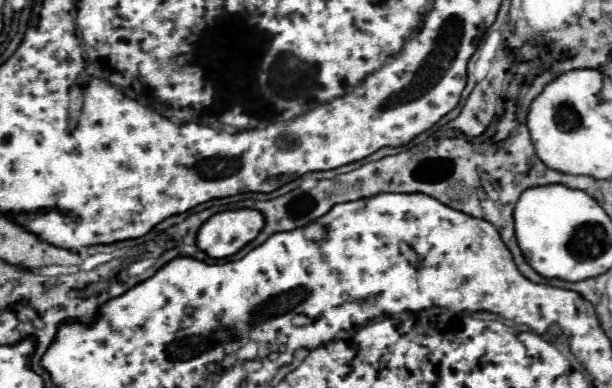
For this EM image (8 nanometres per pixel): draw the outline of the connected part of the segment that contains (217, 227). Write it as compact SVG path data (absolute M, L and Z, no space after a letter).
M235 209L213 215L199 229L197 245L213 259L235 255L253 241L265 227L265 217L257 209Z

